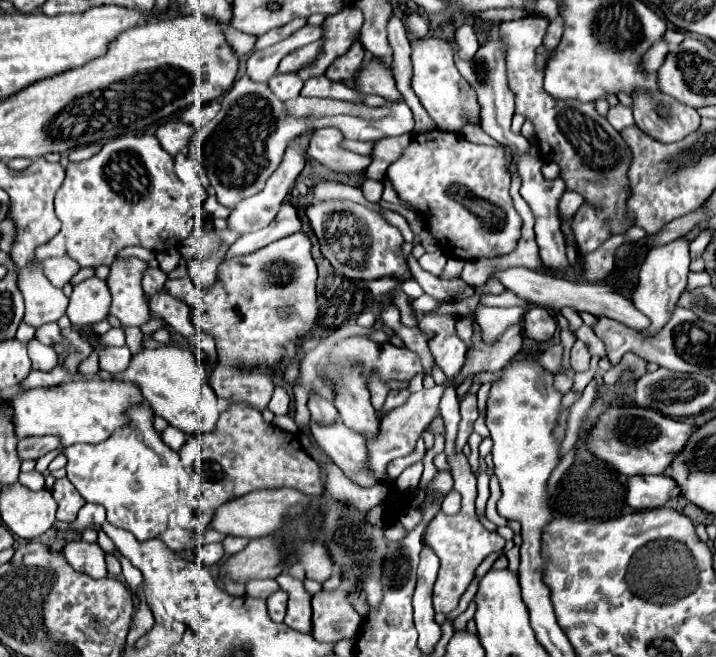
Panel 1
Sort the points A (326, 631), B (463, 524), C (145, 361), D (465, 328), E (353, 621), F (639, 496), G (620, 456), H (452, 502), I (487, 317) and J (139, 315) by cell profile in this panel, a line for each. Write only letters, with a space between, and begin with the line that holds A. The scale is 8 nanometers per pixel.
A E
B
C
D
F
G
H
I
J

